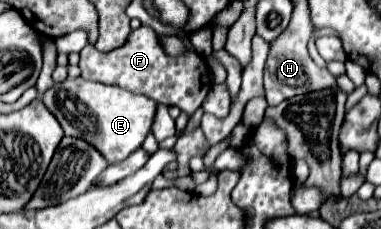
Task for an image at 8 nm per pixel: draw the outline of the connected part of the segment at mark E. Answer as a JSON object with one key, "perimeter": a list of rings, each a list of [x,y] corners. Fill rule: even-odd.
{"perimeter":[[[79,77],[55,83],[43,95],[43,103],[57,117],[65,135],[85,139],[97,151],[103,151],[107,163],[119,163],[137,151],[149,135],[157,113],[157,103],[145,95],[135,95],[115,85],[83,81]],[[91,115],[95,115],[95,125],[89,121]]]}

